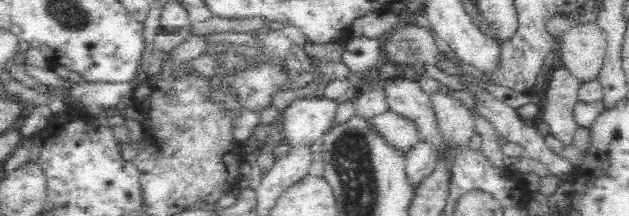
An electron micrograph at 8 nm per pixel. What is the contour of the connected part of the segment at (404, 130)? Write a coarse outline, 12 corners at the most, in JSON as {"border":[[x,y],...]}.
{"border":[[388,110],[372,131],[402,157],[420,141],[416,124]]}

